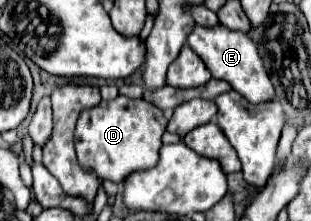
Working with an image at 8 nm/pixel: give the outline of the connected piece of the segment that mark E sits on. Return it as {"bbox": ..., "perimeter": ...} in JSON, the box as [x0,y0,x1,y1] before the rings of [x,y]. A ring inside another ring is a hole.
{"bbox":[187,24,273,104],"perimeter":[[[195,24],[187,36],[187,44],[199,54],[199,58],[205,62],[205,66],[209,68],[213,78],[227,80],[233,86],[233,90],[237,90],[249,102],[257,104],[257,102],[273,100],[273,84],[265,72],[263,60],[257,52],[257,46],[249,38],[249,34],[229,30],[223,24],[215,24],[215,26]]]}

